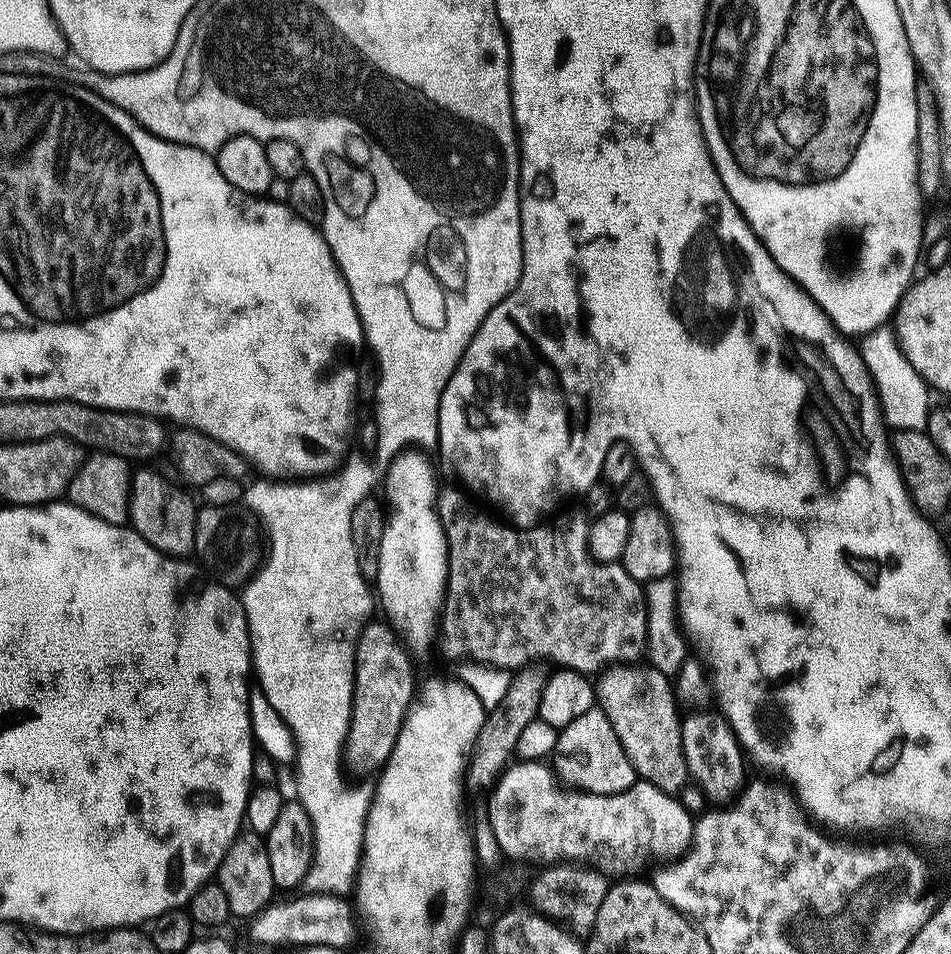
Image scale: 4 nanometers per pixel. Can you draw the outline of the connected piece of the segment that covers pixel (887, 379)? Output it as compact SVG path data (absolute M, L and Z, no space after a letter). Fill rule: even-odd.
M878 326L859 341L858 351L874 385L880 414L885 425L892 430L902 428L927 429L930 411L928 392L930 393L930 388L908 360L907 354L900 346L897 333L891 327L888 329L884 326Z

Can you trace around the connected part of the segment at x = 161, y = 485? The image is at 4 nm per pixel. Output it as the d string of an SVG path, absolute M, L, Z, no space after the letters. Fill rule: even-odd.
M140 466L131 473L128 485L128 518L131 527L150 546L154 546L165 556L184 558L196 546L196 517L198 509L183 492L179 483L171 484L160 472L151 472L151 467ZM189 552L189 553L188 553Z

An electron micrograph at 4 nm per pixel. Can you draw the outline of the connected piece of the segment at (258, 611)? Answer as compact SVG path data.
M260 478L250 483L244 489L243 503L248 504L247 511L253 517L260 516L264 528L268 531L268 540L272 545L266 548L266 559L255 569L254 575L243 585L242 603L244 613L248 619L248 636L252 639L252 663L254 665L254 676L258 679L258 686L264 692L264 697L278 710L280 717L286 722L286 726L292 731L292 737L296 740L296 788L300 791L298 802L310 814L312 823L312 835L314 837L314 855L312 865L306 874L303 887L312 894L348 894L353 891L358 879L360 862L364 850L364 824L368 821L368 808L372 805L372 792L364 788L348 788L344 781L344 772L340 769L340 756L345 755L348 743L348 728L352 725L352 687L354 686L354 674L356 673L356 639L360 637L360 631L364 629L369 619L368 611L374 604L374 596L370 591L369 581L358 570L358 558L354 550L354 542L350 538L350 514L351 507L346 503L336 504L336 495L340 488L336 484L319 484L316 478L300 478L296 484L276 484L275 479Z

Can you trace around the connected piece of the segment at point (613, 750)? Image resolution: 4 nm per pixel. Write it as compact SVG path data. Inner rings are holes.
M599 706L586 710L582 718L574 718L574 722L559 729L555 758L554 771L557 777L576 790L609 796L625 792L638 780L636 768L630 762L622 742L618 740L610 718Z

